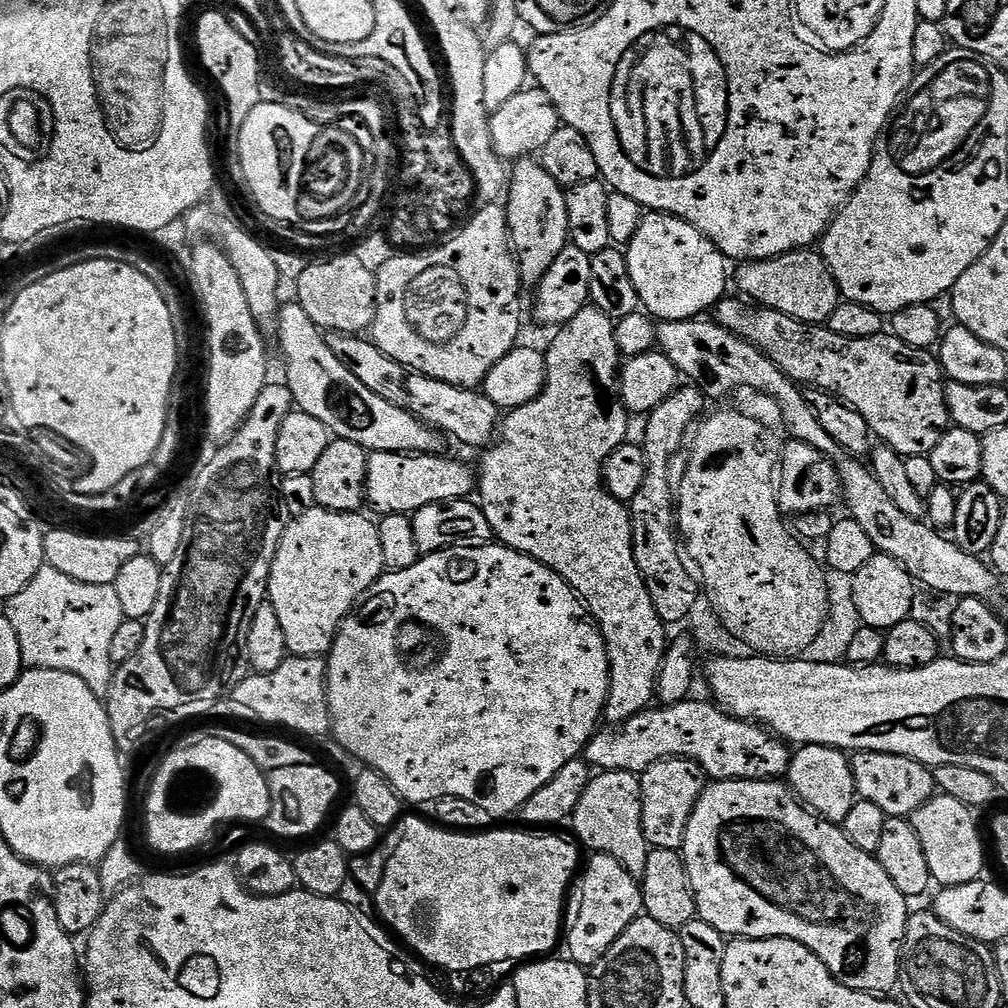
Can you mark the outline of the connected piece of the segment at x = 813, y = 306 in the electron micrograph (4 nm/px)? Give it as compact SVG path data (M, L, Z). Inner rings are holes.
M801 250L798 252L787 252L781 256L775 256L769 260L749 260L741 263L740 268L735 269L734 284L740 287L739 295L763 306L773 312L781 312L795 320L801 320L803 324L827 325L830 314L842 303L840 287L836 285L836 280L828 268L823 255L816 250Z

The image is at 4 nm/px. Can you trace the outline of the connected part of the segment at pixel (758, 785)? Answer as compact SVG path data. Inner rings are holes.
M717 780L705 787L703 794L698 798L694 810L690 814L690 822L686 826L684 846L682 849L684 865L690 878L692 893L696 899L696 910L699 919L704 920L714 930L718 930L726 938L739 938L741 940L773 940L783 938L793 940L815 954L819 960L830 970L830 974L838 983L859 992L873 994L888 994L891 988L897 987L900 979L900 951L904 945L904 931L910 915L909 901L890 882L886 870L876 861L875 855L866 850L858 850L846 838L843 827L832 824L828 820L813 814L796 799L795 792L787 783L780 780Z

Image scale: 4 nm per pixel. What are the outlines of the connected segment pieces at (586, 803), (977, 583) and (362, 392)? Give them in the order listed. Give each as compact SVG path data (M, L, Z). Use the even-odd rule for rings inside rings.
M600 772L593 775L586 790L582 790L582 798L578 798L578 806L570 817L571 824L576 831L575 839L585 849L588 847L589 853L618 858L632 876L639 878L644 875L650 845L642 830L640 778L637 773Z
M708 318L666 320L657 323L656 343L659 351L663 352L666 358L670 358L670 362L674 362L674 366L680 371L681 377L699 388L705 397L712 399L713 396L714 399L720 400L723 396L734 395L735 392L761 392L762 395L769 396L776 403L776 408L780 411L785 426L792 431L790 433L791 439L801 440L810 446L814 446L814 450L818 450L829 460L835 462L840 475L842 504L848 507L847 515L850 519L858 522L858 526L862 526L862 530L866 530L870 542L874 542L877 553L897 560L910 573L917 585L923 586L933 594L949 598L976 596L980 600L995 601L995 596L1000 592L1001 577L985 561L984 565L980 556L962 550L956 545L955 539L948 537L947 540L944 537L947 535L943 531L937 530L923 519L915 520L910 518L910 514L902 514L902 510L898 510L898 506L894 506L894 502L890 502L886 490L882 490L882 482L878 482L878 478L872 472L871 467L863 459L853 458L846 454L844 449L838 446L838 442L834 442L834 438L830 438L830 434L826 434L826 430L822 430L822 422L817 418L812 405L809 404L807 395L781 372L779 366L770 357L759 352L755 344L738 338L733 332L726 330L721 324L717 324Z
M299 302L285 303L274 333L280 339L280 352L284 355L283 379L292 395L293 405L299 411L318 418L328 427L335 439L358 442L369 452L407 452L409 454L436 454L446 443L445 437L435 428L422 423L414 414L390 406L386 398L378 398L374 390L366 390L330 350L325 333L302 310Z

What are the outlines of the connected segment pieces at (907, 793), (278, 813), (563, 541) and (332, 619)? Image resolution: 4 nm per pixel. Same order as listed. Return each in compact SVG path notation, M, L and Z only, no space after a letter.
M858 752L851 762L859 799L874 802L887 816L911 817L934 795L933 773L917 760L885 752Z
M319 763L282 766L282 770L267 773L270 790L270 810L266 827L276 836L308 836L324 824L333 811L332 803L340 792L340 784L332 772L319 768Z
M589 306L578 310L578 314L574 314L574 318L570 318L570 322L563 324L557 332L560 333L549 342L548 348L546 347L544 352L544 361L548 369L544 388L538 394L538 398L534 398L534 402L526 402L526 406L511 409L503 417L498 429L498 442L493 443L483 453L484 461L478 464L478 503L482 514L486 514L486 522L490 522L493 537L499 543L503 544L505 548L512 548L515 552L526 554L538 562L542 562L550 570L554 570L572 587L572 591L580 597L584 607L588 609L589 617L602 634L608 655L608 700L604 704L603 719L609 725L615 726L634 718L656 700L656 679L660 677L660 667L664 661L666 647L666 639L664 640L666 625L658 618L658 610L654 610L650 590L646 590L646 582L636 565L632 549L632 514L629 505L623 500L614 498L604 484L604 463L610 458L610 454L614 454L614 450L621 448L629 439L630 413L618 395L622 357L616 341L616 325L606 314L602 314L602 310Z
M317 507L295 517L285 527L280 539L270 570L266 597L267 603L272 604L278 613L278 623L282 626L289 653L294 656L327 657L341 622L363 601L385 571L382 542L378 539L375 519L367 520L360 512L331 512Z

